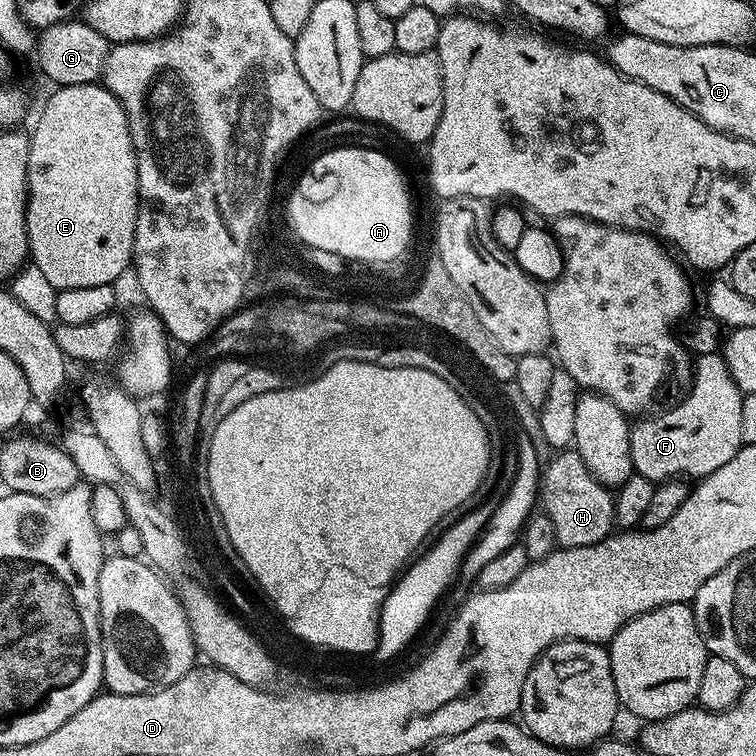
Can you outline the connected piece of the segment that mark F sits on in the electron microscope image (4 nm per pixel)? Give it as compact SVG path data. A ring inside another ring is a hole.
M719 351L695 357L690 387L687 392L683 399L676 402L681 402L681 404L676 404L673 408L666 409L665 412L657 411L655 414L645 415L631 425L630 458L635 475L650 478L653 482L663 482L673 478L689 478L688 476L703 478L714 474L714 470L718 470L718 466L726 466L726 462L730 462L730 458L734 458L734 454L738 454L738 450L744 444L742 402L745 393L741 392L739 386L734 382L728 369L728 363L724 361L724 357Z

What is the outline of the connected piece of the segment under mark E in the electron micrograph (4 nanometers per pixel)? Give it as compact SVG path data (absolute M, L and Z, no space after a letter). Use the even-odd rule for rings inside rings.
M97 82L97 83L95 83L95 84L79 84L79 85L78 85L78 86L60 86L60 87L57 87L57 88L56 88L56 89L55 89L55 91L56 91L56 93L54 93L54 94L53 94L53 96L52 96L52 97L50 97L50 98L49 98L49 100L48 100L48 101L46 101L46 102L45 102L45 104L44 104L44 109L42 109L42 110L41 110L41 112L40 112L40 117L38 117L38 118L37 118L37 120L36 120L36 125L34 125L34 126L33 126L33 128L30 128L30 135L29 135L29 138L28 138L28 209L27 209L27 210L26 210L26 234L27 234L27 235L28 235L28 255L29 255L29 257L30 257L30 260L31 260L31 263L32 263L32 264L33 264L33 265L34 265L34 266L35 266L35 267L36 267L36 268L37 268L37 269L38 269L38 270L42 270L42 275L44 275L44 276L45 276L45 277L46 277L46 279L47 279L47 280L49 280L49 281L50 281L50 286L54 286L54 287L55 287L55 288L56 288L56 289L58 289L58 290L59 290L59 289L61 289L61 288L77 288L77 287L78 287L78 286L106 286L106 285L107 285L107 284L111 284L111 285L115 285L115 284L116 284L116 283L117 283L117 281L116 281L116 279L118 279L118 278L119 278L119 276L120 276L120 275L122 275L122 274L123 274L123 272L124 272L124 271L126 271L126 270L127 270L127 271L129 271L129 268L130 268L130 265L131 265L131 263L132 263L132 251L133 251L133 250L134 250L134 226L135 226L135 225L136 225L136 223L137 223L137 222L138 222L138 162L137 162L137 161L136 161L136 151L135 151L135 150L134 150L134 142L133 142L133 141L132 141L132 139L131 139L131 138L130 138L130 126L129 126L129 125L128 125L128 119L127 119L127 118L126 118L126 110L122 110L122 102L118 102L118 98L114 98L114 94L110 94L110 90L109 90L109 89L108 89L108 88L105 88L105 87L104 87L104 85L103 85L103 83L100 83L100 82Z

